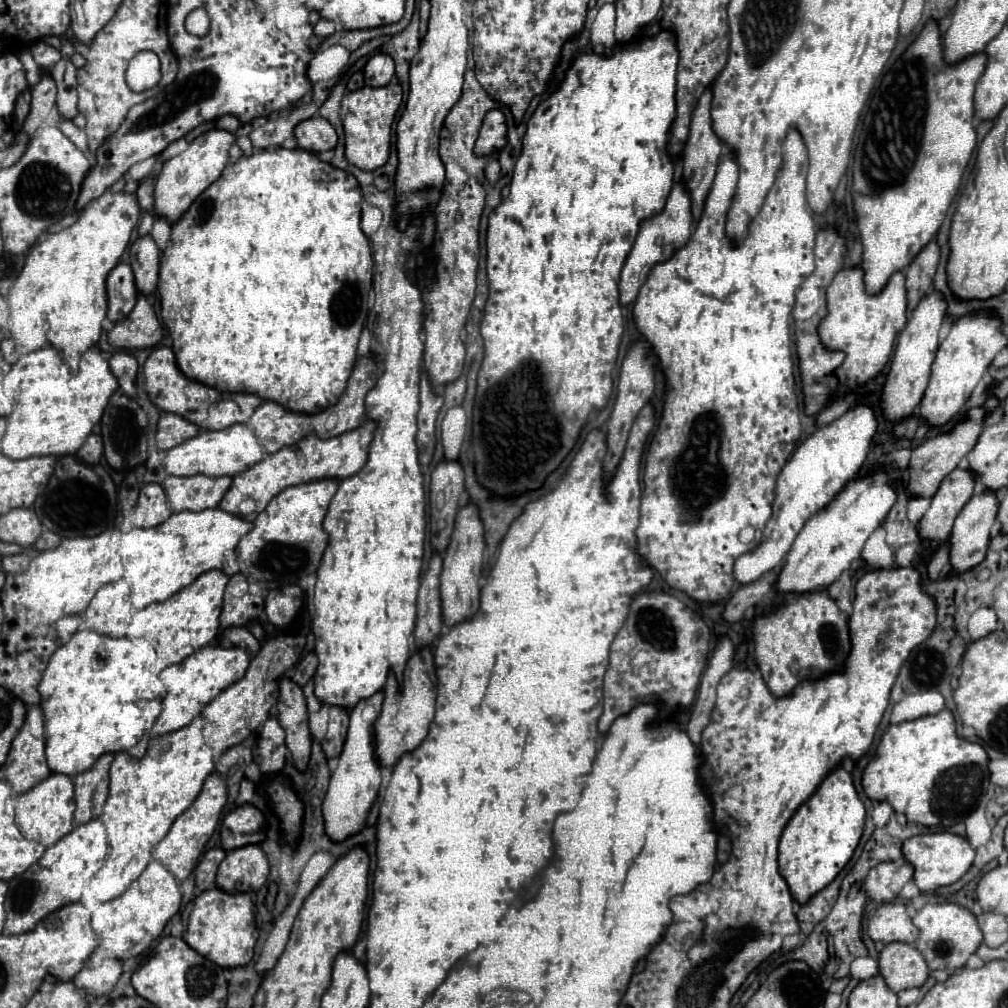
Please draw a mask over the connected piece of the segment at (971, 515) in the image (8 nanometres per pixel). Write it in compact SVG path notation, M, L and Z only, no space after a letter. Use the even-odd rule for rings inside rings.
M983 491L981 495L975 495L963 507L963 511L957 515L957 519L953 523L953 531L949 537L951 575L965 573L965 571L977 567L985 559L987 545L989 545L989 531L991 531L991 525L995 523L995 517L997 517L997 497L993 491Z

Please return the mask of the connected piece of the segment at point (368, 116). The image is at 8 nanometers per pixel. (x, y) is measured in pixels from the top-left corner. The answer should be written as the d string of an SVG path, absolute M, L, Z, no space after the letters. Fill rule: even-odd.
M399 83L385 87L363 87L345 95L345 111L341 105L341 119L345 127L345 155L347 161L363 171L375 171L389 161L391 149L391 125L401 107L403 91Z

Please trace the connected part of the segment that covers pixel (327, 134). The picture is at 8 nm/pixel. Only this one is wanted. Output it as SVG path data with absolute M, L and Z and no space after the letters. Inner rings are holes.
M315 115L295 127L295 137L301 149L313 151L313 153L323 153L329 151L337 145L337 133L327 123L327 119Z

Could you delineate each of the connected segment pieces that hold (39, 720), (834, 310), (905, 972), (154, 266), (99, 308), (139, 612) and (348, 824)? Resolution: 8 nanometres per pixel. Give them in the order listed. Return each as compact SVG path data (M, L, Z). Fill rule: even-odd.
M32 707L17 733L7 761L3 765L7 783L17 795L29 791L51 775L45 759L45 717L41 707Z
M843 269L827 287L827 315L819 323L819 339L829 351L843 351L843 363L833 371L839 383L847 387L861 387L873 379L889 361L895 345L895 335L907 323L905 277L895 273L885 289L877 295L867 295L861 269Z
M889 943L879 953L879 969L887 987L895 993L921 987L929 979L929 967L919 951L909 943Z
M151 235L139 237L131 249L131 267L135 273L135 283L139 293L149 295L157 289L157 275L159 275L159 249Z
M105 191L99 199L91 201L77 217L77 221L59 231L49 235L43 243L37 243L31 253L25 259L23 271L9 289L7 303L11 309L11 337L15 339L15 351L21 353L31 353L39 347L55 347L61 351L65 363L69 365L71 373L77 371L81 355L97 345L101 337L101 323L107 317L107 275L111 269L119 263L119 257L129 245L131 231L135 229L139 221L141 207L137 203L137 195L131 193L111 193Z
M211 569L199 575L193 583L177 591L173 597L151 603L145 609L135 609L131 615L131 623L125 629L127 639L151 639L157 649L157 667L165 669L169 665L181 663L185 657L189 657L193 651L211 645L217 639L221 621L221 607L223 607L223 593L227 587L229 575Z
M383 691L375 693L369 699L357 703L351 711L351 723L347 741L343 747L341 757L337 759L337 769L331 773L331 783L327 795L323 799L323 819L325 819L325 833L333 843L341 843L347 837L357 835L367 825L367 815L371 805L377 799L377 791L381 785L381 767L373 757L373 721L381 713Z

